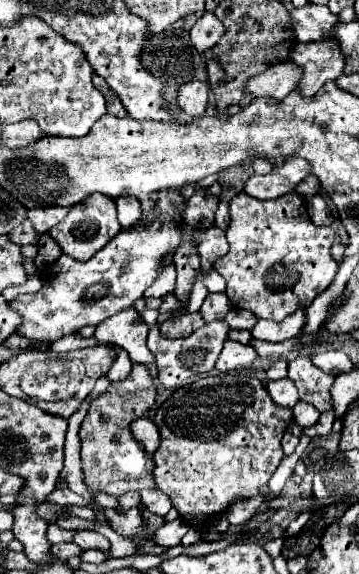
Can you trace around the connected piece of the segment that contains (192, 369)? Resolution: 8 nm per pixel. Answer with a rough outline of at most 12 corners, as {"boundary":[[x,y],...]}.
{"boundary":[[213,321],[187,339],[149,329],[161,385],[207,377],[229,325]]}

